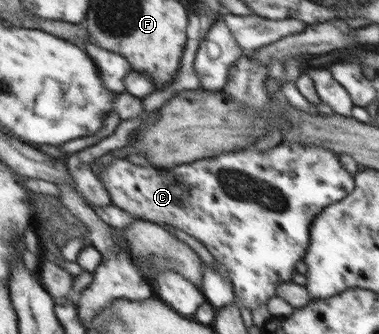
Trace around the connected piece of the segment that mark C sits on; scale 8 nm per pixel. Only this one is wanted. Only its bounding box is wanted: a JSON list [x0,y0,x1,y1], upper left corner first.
[99,141,355,309]

